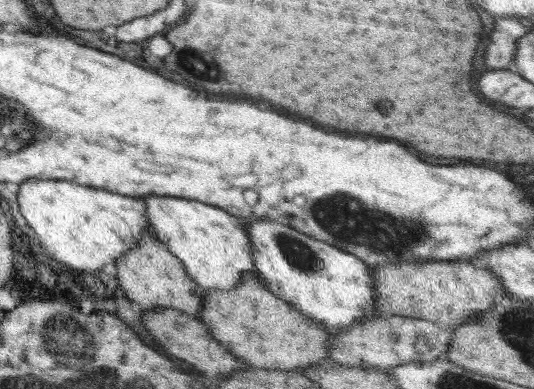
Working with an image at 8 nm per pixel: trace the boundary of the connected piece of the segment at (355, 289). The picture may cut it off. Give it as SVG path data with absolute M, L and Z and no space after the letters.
M245 218L241 221L245 223L245 233L251 239L253 267L265 281L268 291L279 299L288 301L303 315L319 321L325 331L339 332L360 318L380 315L377 309L377 297L374 293L375 279L371 275L371 268L356 255L341 251L341 248L329 245L281 223L263 219L247 221Z

